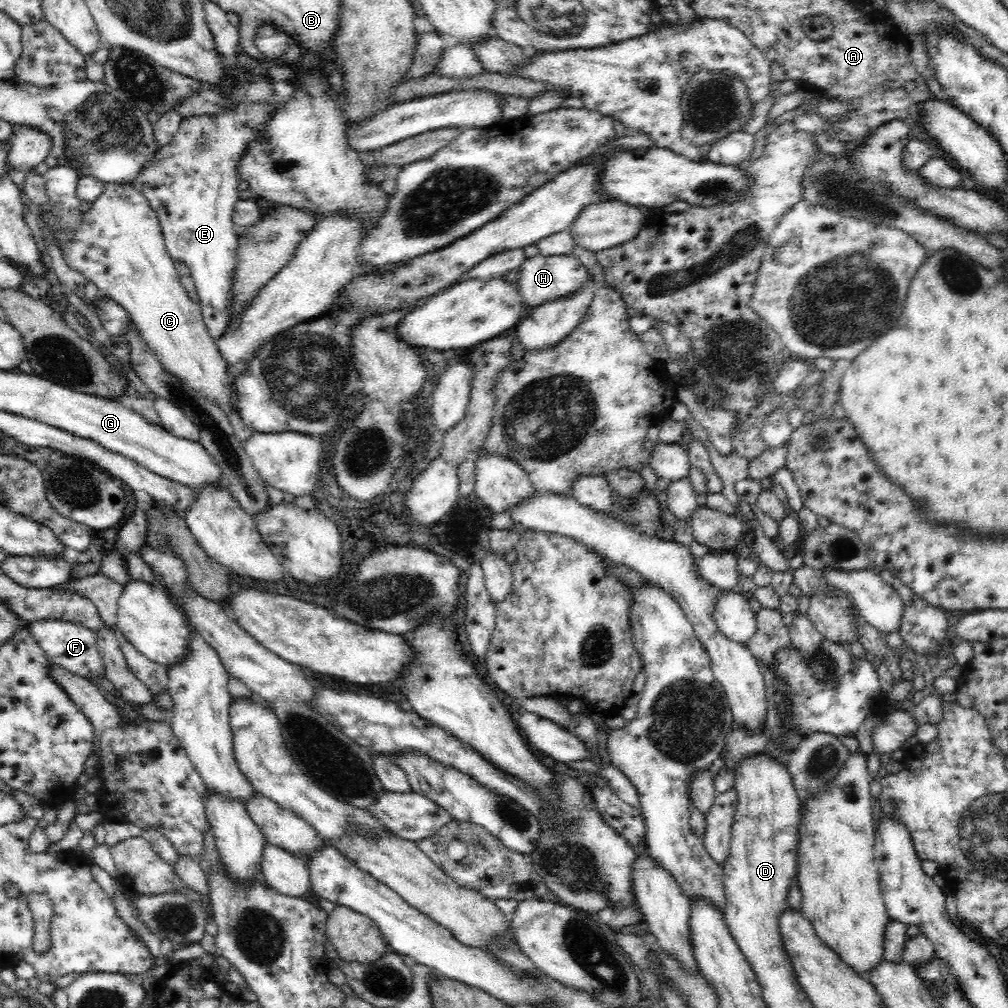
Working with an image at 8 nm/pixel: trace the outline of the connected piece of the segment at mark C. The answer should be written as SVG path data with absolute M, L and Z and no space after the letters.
M128 182L105 183L105 189L92 207L84 212L84 224L73 234L72 240L60 247L60 254L70 269L94 282L100 293L105 293L128 311L142 341L148 345L150 353L158 359L164 371L192 389L192 392L220 407L226 417L231 410L236 411L233 384L235 377L229 374L216 345L217 341L208 332L200 306L192 301L182 286L173 265L174 260L164 248L164 237L156 213L150 209L146 197L139 190Z

